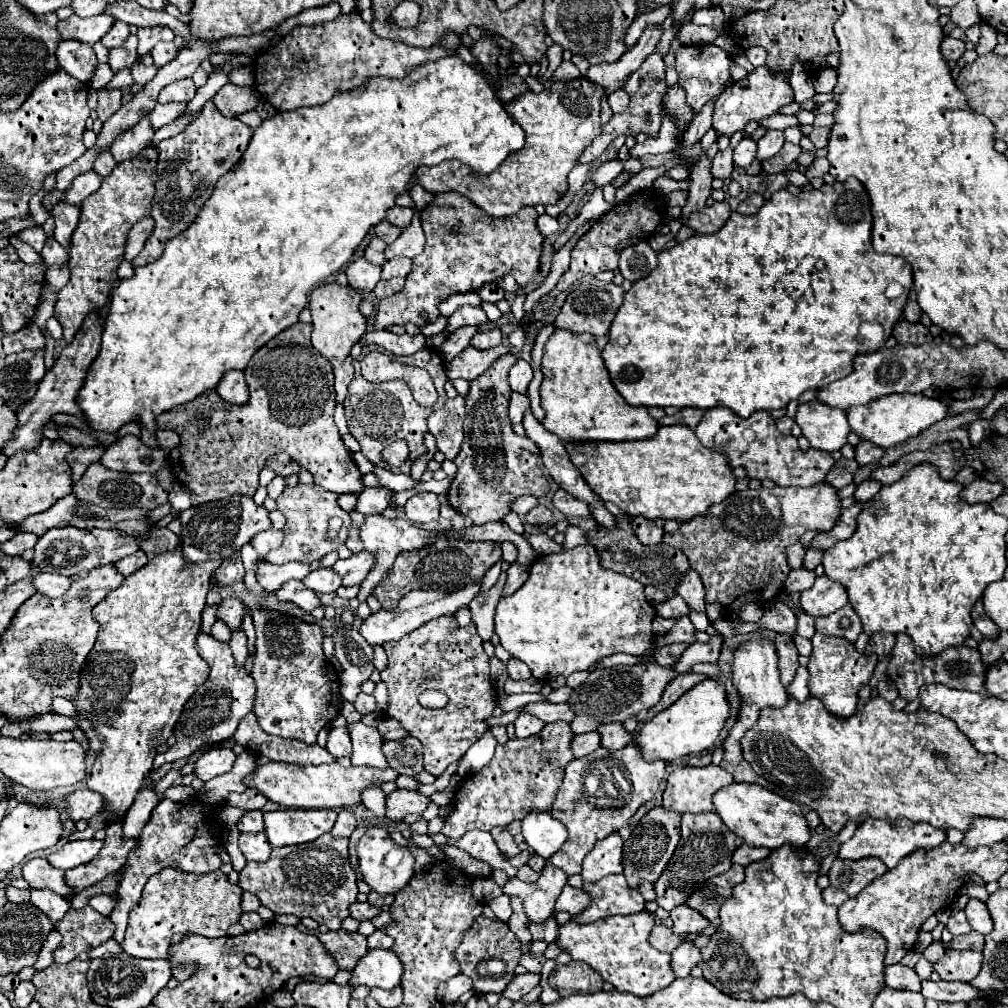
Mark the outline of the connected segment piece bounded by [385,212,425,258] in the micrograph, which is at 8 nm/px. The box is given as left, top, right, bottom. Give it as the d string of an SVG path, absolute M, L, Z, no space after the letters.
M415 212L411 224L401 232L401 236L387 246L385 256L393 258L393 256L417 256L423 252L425 246L425 234L421 230L421 220L419 220L419 212Z

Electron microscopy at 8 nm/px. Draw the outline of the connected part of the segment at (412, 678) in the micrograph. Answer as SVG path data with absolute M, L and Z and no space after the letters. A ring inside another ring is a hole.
M441 616L419 626L399 642L387 642L383 648L389 656L389 666L381 672L389 690L387 716L399 720L423 744L425 770L441 776L449 764L461 760L469 746L489 730L485 720L493 714L497 702L497 690L489 674L489 656L483 650L475 624L459 626L455 616ZM429 688L449 696L447 708L429 710L419 704L419 694Z

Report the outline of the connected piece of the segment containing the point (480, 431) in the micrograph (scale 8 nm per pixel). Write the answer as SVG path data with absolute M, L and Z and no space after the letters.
M511 352L497 358L479 378L471 380L469 394L465 396L465 440L455 458L457 476L451 482L447 498L449 504L463 516L469 516L473 524L501 522L505 514L511 512L515 498L525 494L541 498L549 492L549 482L537 464L539 448L529 438L517 436L507 418L507 402L511 396L507 372L517 360Z

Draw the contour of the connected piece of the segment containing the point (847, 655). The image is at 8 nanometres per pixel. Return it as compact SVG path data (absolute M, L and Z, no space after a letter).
M815 632L813 640L813 652L809 656L809 690L811 696L819 698L825 708L841 718L849 718L851 714L855 714L855 706L857 706L857 692L863 684L869 682L873 668L877 664L877 654L865 656L861 652L855 650L855 646L851 642L847 642L845 638L839 636L823 636L819 632Z

